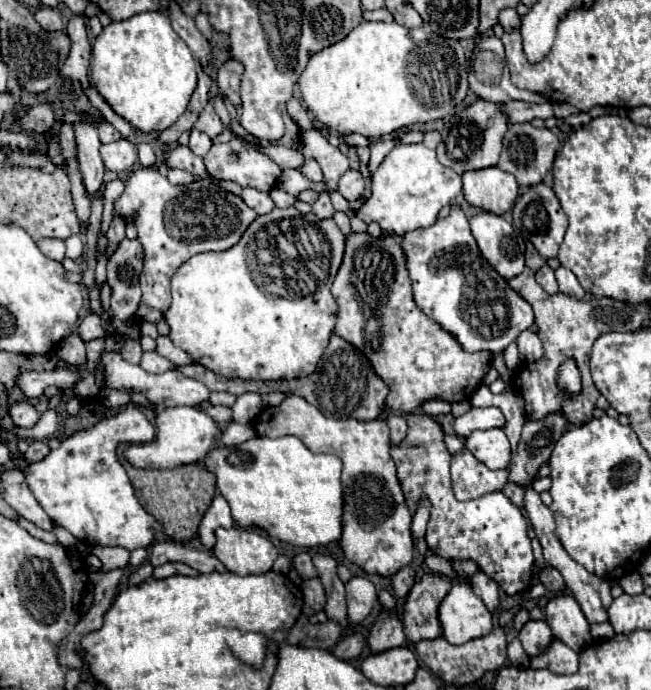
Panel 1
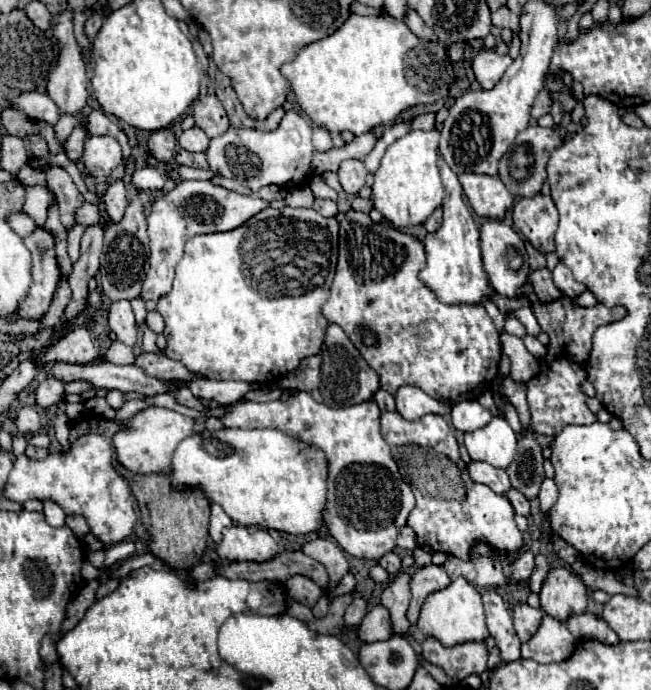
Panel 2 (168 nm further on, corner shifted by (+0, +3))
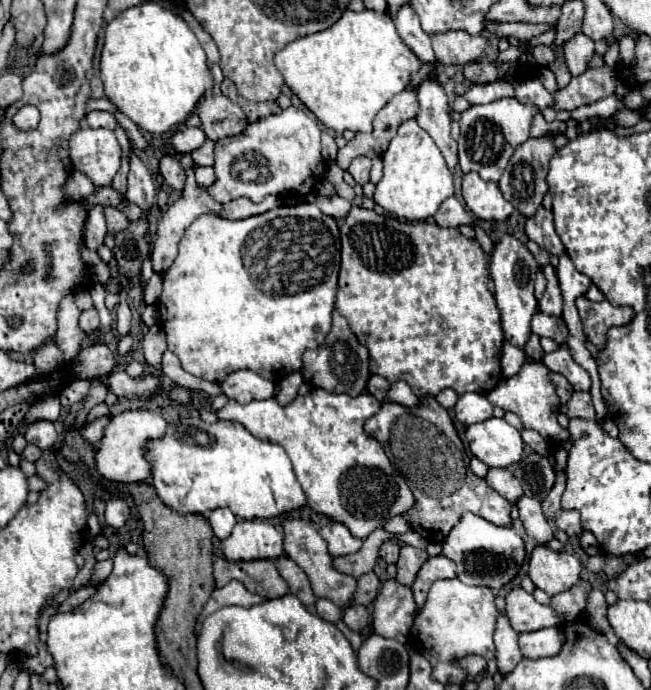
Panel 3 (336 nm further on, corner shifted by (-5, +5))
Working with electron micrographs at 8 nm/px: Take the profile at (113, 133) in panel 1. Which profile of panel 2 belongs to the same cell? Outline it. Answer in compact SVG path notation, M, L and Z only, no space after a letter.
M93 110L93 112L89 114L89 118L87 118L87 128L89 128L89 134L93 134L93 136L103 136L103 134L107 134L107 136L117 138L117 140L121 142L121 146L123 146L123 152L125 152L125 150L131 150L125 132L123 132L103 110Z

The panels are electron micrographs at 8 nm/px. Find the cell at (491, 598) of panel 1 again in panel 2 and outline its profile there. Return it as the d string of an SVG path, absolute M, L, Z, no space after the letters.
M487 590L483 594L483 606L485 606L485 616L487 616L487 630L495 638L501 660L503 662L519 660L521 658L521 652L519 652L521 642L515 634L511 614L505 608L501 596L495 590Z

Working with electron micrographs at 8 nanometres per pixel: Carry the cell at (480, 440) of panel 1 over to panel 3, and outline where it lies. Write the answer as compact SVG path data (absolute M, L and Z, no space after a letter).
M490 418L468 426L466 440L476 458L496 468L508 468L518 462L524 450L520 432L502 418Z

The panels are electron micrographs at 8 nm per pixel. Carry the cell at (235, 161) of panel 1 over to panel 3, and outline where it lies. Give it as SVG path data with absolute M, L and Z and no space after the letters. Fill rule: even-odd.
M290 106L282 110L280 114L268 116L266 120L252 122L244 128L244 132L222 138L216 142L214 148L216 156L216 184L208 188L208 192L214 192L218 200L232 200L234 196L248 196L250 200L258 202L266 194L278 194L278 196L306 196L314 190L316 182L324 176L324 160L320 154L320 126L316 120L306 116L300 108ZM240 160L246 160L250 168L254 168L256 178L254 180L240 180L236 172L236 164Z

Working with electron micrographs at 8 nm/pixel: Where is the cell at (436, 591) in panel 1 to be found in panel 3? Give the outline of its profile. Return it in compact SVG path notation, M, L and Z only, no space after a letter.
M444 554L434 556L434 558L428 558L426 564L420 568L420 572L416 576L416 582L412 586L414 602L416 602L416 608L418 610L424 606L426 594L428 594L430 586L436 580L442 580L442 578L456 578L456 564L452 560L448 560Z

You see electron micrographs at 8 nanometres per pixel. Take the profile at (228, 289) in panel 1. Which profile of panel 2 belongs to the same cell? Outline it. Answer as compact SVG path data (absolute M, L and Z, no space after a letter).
M285 206L281 210L265 208L235 230L217 232L217 234L195 234L193 238L189 238L189 242L185 244L185 256L175 268L175 280L173 280L171 292L157 300L157 312L165 320L163 336L167 338L167 346L165 346L163 354L167 354L167 358L171 358L171 360L181 362L189 372L199 374L203 378L215 378L215 380L245 380L245 382L267 384L269 380L279 378L279 374L293 372L303 358L315 356L323 346L327 320L321 312L321 306L329 298L329 288L331 288L333 274L335 274L337 232L339 232L339 222L335 218L325 218L325 216L317 214L317 210L313 210L313 208Z

